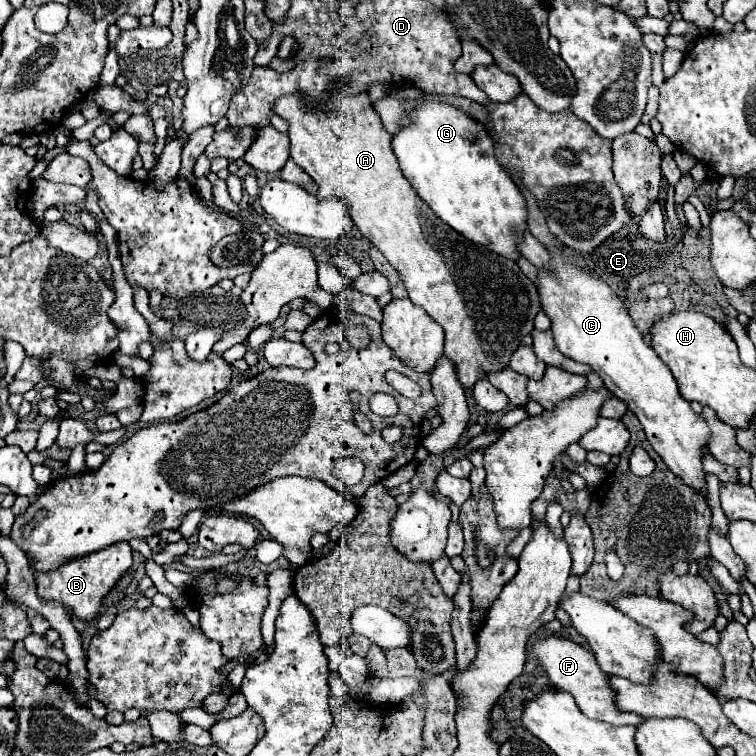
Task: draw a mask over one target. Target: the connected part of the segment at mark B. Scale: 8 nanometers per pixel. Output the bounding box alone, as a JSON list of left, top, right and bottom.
[36,542,132,622]

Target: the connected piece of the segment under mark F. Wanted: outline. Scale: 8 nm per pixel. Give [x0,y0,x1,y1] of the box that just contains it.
[532,636,642,724]

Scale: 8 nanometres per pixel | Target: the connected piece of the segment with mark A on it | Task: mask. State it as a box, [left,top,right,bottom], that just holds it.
[274,94,540,388]

